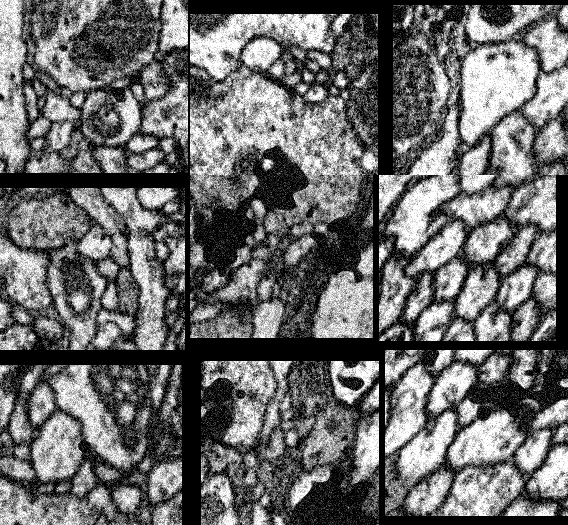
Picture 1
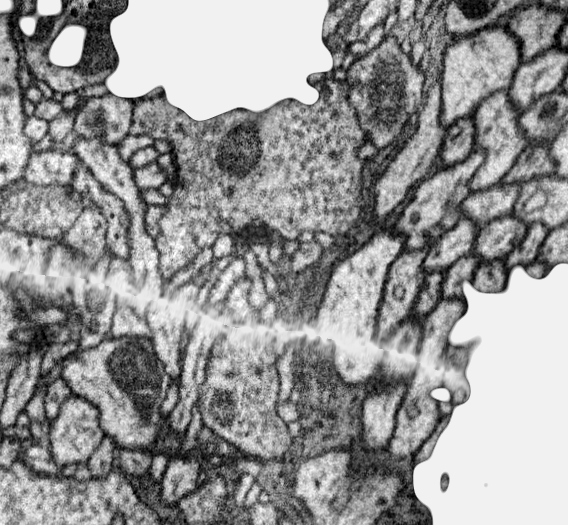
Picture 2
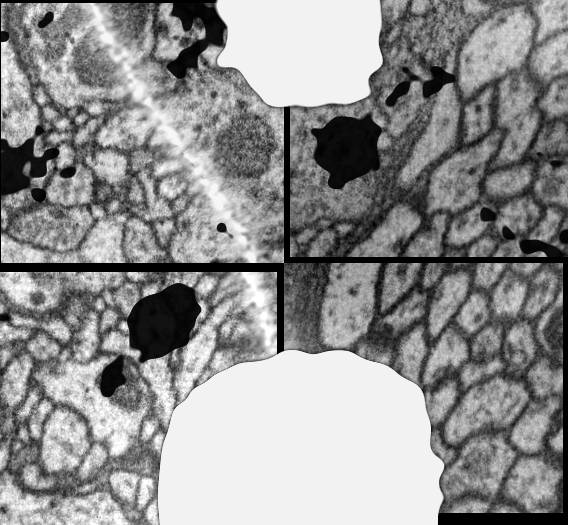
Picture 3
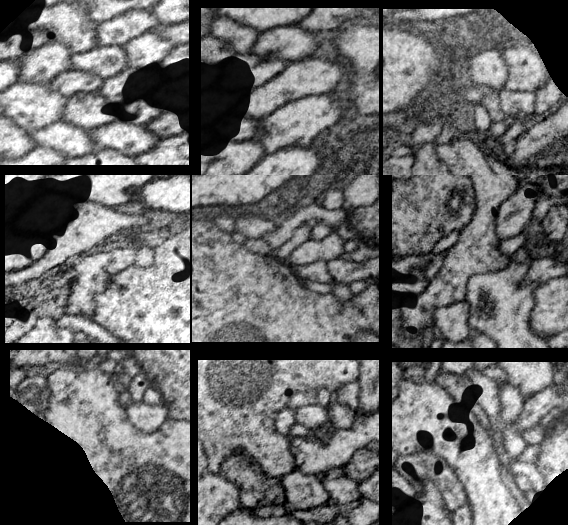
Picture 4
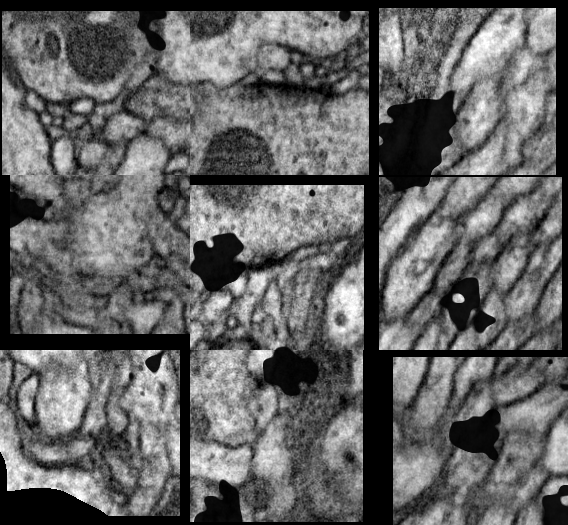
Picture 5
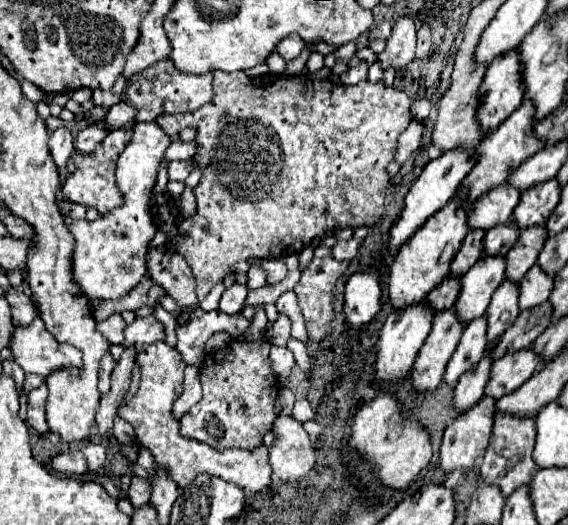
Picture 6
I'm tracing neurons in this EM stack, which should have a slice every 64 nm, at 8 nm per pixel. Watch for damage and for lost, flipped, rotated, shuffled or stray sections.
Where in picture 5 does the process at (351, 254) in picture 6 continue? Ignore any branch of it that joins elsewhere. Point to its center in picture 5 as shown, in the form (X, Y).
(322, 262)

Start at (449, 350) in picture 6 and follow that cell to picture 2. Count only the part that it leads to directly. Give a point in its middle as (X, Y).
(413, 430)

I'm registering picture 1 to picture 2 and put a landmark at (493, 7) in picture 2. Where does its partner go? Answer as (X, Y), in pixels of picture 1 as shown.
(517, 14)

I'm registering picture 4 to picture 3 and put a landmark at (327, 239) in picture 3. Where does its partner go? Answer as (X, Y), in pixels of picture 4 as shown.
(251, 230)

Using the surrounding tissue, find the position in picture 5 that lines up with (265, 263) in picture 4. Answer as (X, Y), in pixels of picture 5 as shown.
(277, 250)

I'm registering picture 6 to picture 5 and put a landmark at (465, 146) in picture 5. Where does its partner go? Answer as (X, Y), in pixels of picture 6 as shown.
(477, 138)

